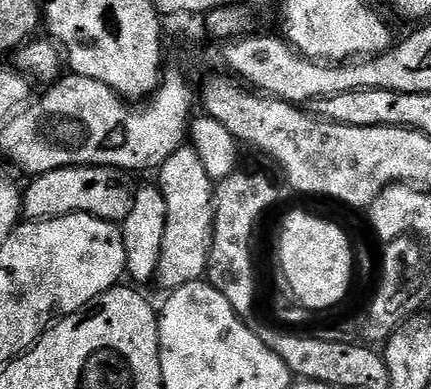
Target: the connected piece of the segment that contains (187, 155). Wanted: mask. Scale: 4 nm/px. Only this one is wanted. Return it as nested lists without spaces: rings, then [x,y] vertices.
[[[184,146],[178,148],[157,170],[157,187],[165,198],[165,238],[161,241],[160,262],[156,268],[154,279],[163,290],[180,288],[194,280],[204,279],[207,262],[211,259],[211,235],[215,225],[215,190],[209,174],[205,174],[205,166],[201,166],[201,158],[197,158],[195,148]]]

